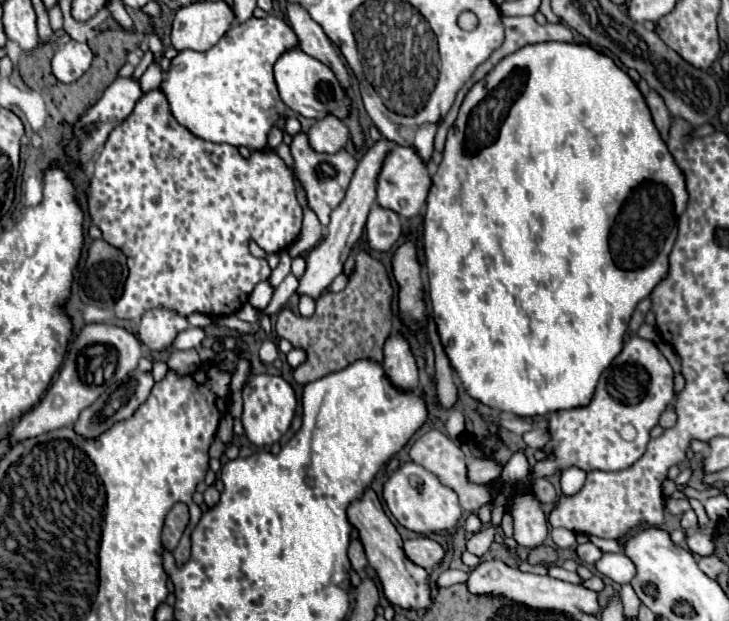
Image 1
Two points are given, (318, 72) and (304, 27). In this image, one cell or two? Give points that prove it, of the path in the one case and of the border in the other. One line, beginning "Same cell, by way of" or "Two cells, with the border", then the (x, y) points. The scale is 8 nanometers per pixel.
Two cells, with the border (299, 46), (302, 48), (302, 51), (330, 67), (338, 78), (339, 84), (350, 93)

